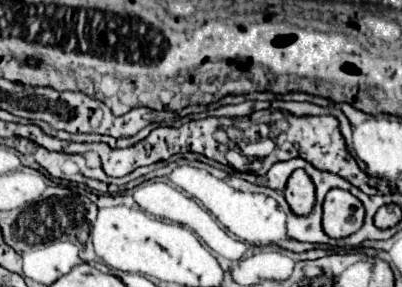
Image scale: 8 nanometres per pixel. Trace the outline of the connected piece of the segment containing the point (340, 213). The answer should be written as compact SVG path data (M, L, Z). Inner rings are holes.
M330 189L324 199L324 233L332 239L342 239L356 233L364 221L362 203L344 189Z

